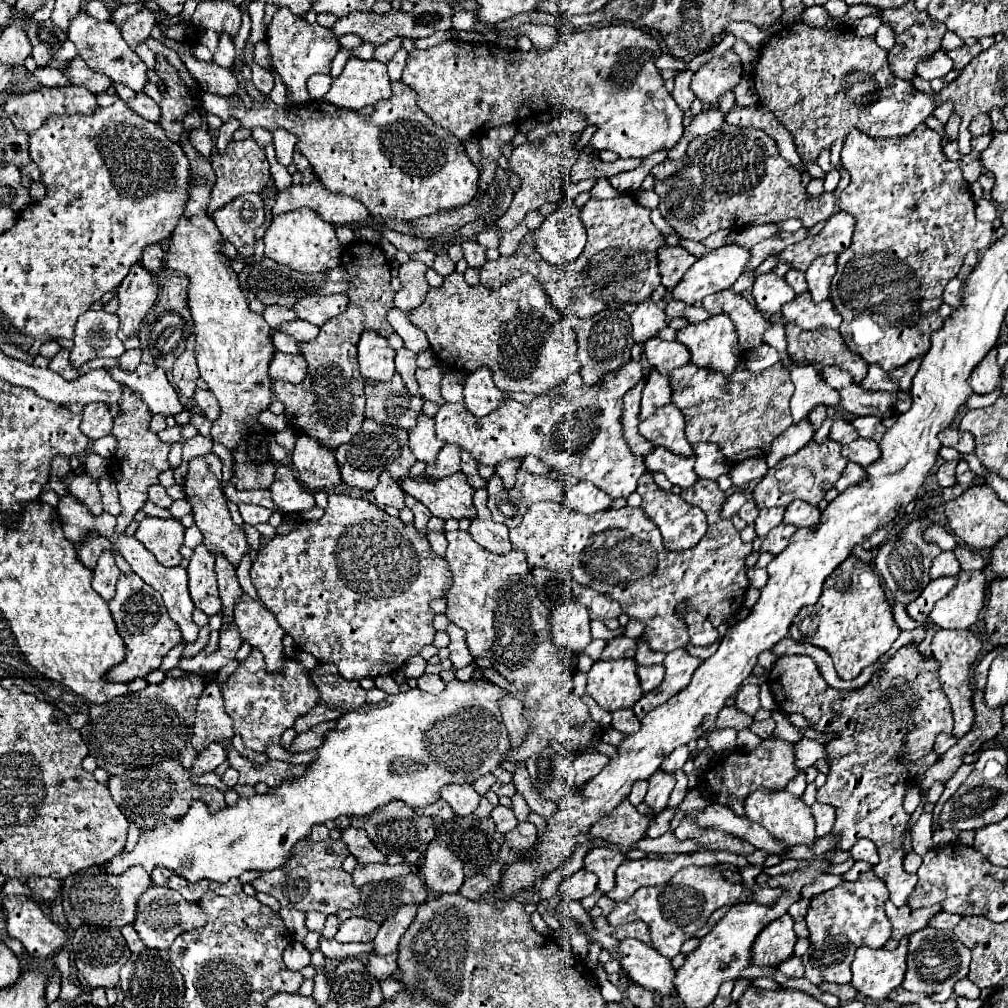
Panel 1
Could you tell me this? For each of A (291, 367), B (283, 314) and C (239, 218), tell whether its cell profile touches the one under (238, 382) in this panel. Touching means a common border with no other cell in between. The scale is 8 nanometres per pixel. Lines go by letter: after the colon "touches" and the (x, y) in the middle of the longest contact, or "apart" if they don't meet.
A: touches (268, 366)
B: touches (267, 322)
C: touches (217, 228)

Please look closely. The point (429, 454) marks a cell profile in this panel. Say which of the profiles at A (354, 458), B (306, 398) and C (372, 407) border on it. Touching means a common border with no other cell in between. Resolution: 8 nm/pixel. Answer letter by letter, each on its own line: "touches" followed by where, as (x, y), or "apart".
A: touches (410, 447)
B: apart
C: touches (416, 422)

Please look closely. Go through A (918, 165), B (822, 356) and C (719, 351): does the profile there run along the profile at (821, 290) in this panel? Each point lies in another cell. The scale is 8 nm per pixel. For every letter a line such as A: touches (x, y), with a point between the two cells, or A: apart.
A: touches (832, 276)
B: apart
C: apart

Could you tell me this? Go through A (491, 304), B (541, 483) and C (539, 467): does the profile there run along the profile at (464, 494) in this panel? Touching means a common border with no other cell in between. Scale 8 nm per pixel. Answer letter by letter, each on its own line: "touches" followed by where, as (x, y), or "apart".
A: apart
B: apart
C: apart

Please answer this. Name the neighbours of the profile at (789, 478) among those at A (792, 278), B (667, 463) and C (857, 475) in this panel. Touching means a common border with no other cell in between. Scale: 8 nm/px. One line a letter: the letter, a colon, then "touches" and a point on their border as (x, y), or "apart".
A: apart
B: apart
C: touches (841, 474)

